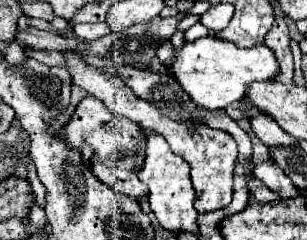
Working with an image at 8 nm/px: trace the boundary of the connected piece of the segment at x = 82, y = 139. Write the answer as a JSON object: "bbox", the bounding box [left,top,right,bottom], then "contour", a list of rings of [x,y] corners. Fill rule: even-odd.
{"bbox":[62,98,148,198],"contour":[[[84,98],[78,104],[68,126],[64,126],[62,134],[68,136],[68,142],[82,152],[84,162],[90,166],[94,176],[100,178],[104,184],[108,184],[116,192],[134,198],[148,194],[148,186],[138,180],[138,172],[144,162],[144,136],[138,124],[132,124],[132,120],[124,116],[116,116],[98,98]]]}

